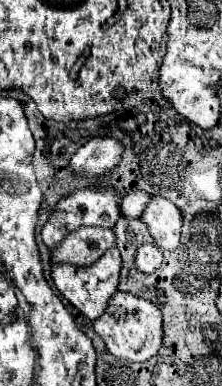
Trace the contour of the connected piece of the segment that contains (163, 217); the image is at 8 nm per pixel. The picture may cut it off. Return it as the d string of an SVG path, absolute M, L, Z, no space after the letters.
M153 196L143 210L141 220L147 224L149 234L159 248L175 250L179 246L181 210L173 202Z

